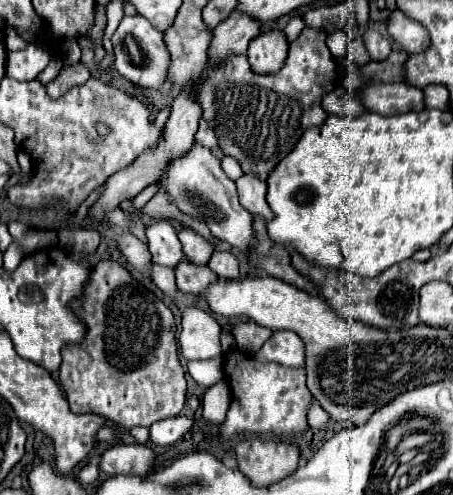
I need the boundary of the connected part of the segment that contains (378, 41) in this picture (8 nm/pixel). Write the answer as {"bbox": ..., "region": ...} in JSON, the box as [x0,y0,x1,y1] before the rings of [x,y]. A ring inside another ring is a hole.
{"bbox":[363,30,391,60],"region":[[[367,30],[363,34],[363,44],[369,50],[373,60],[385,60],[391,54],[391,44],[377,30]]]}

